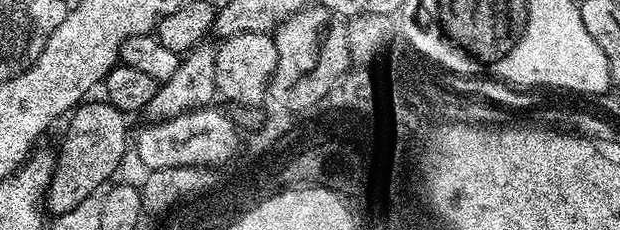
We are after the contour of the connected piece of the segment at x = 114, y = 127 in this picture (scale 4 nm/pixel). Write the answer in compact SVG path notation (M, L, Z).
M105 99L89 101L79 104L69 114L70 130L62 141L62 154L57 154L54 178L44 197L44 205L49 212L51 209L54 213L70 213L77 205L84 204L111 180L110 176L114 177L119 172L121 159L127 153L127 114L121 113Z

